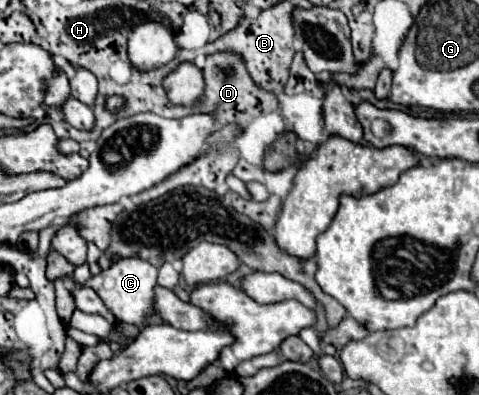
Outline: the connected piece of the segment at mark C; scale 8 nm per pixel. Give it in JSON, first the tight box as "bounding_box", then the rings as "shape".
{"bounding_box":[86,257,158,325],"shape":[[[128,257],[116,261],[110,269],[102,271],[100,275],[92,277],[86,281],[98,297],[104,301],[104,305],[124,323],[130,325],[142,325],[150,315],[154,315],[154,287],[156,287],[156,277],[158,269],[144,259],[138,257]]]}

